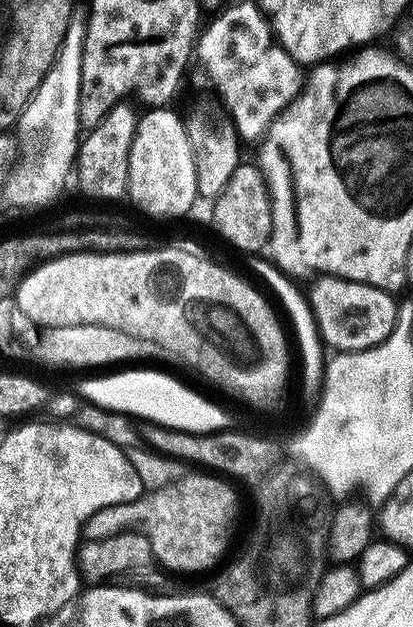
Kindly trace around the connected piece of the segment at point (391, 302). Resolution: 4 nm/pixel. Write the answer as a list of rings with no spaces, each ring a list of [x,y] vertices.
[[[317,277],[312,286],[310,305],[315,315],[318,334],[336,352],[369,350],[385,342],[397,329],[396,302],[391,293],[367,286],[365,282],[351,282],[345,278]]]

